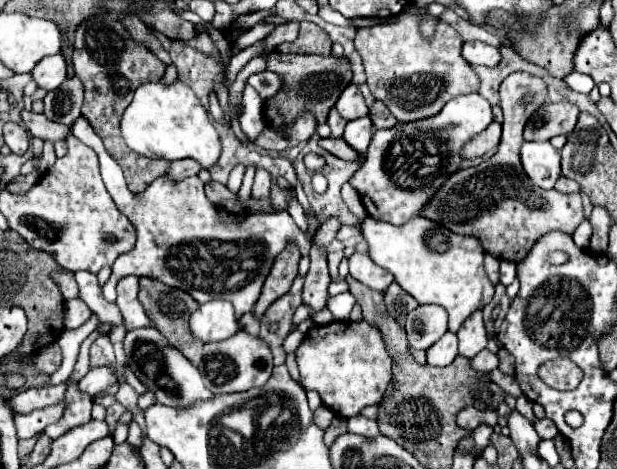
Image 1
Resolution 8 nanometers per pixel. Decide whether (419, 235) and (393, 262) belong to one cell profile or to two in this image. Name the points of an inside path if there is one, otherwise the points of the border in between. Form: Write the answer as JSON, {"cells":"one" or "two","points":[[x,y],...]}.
{"cells":"one","points":[[413,255]]}

